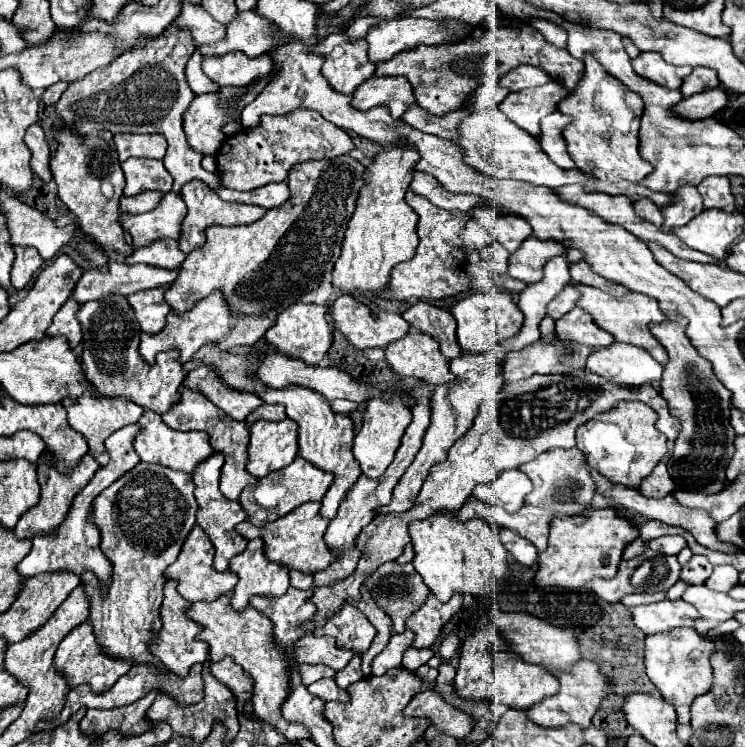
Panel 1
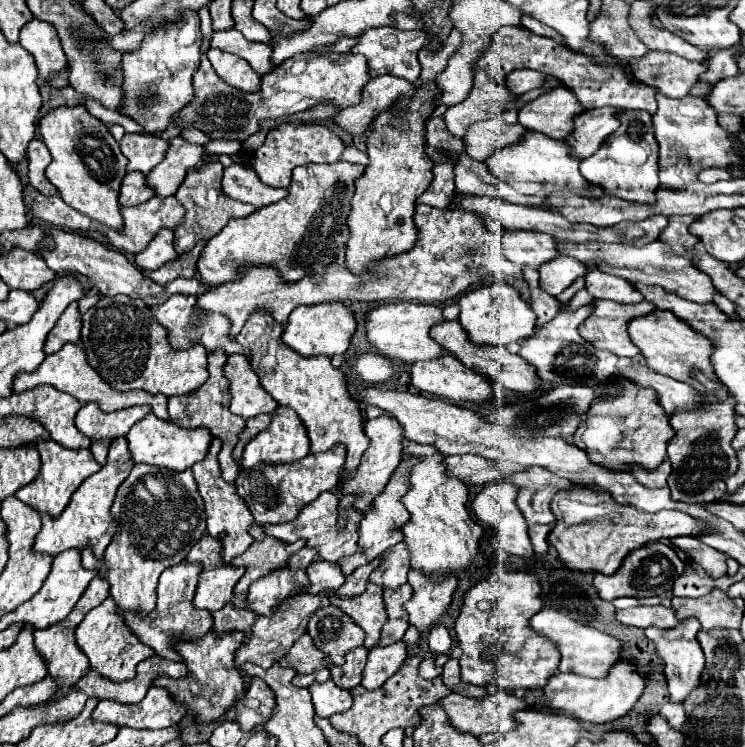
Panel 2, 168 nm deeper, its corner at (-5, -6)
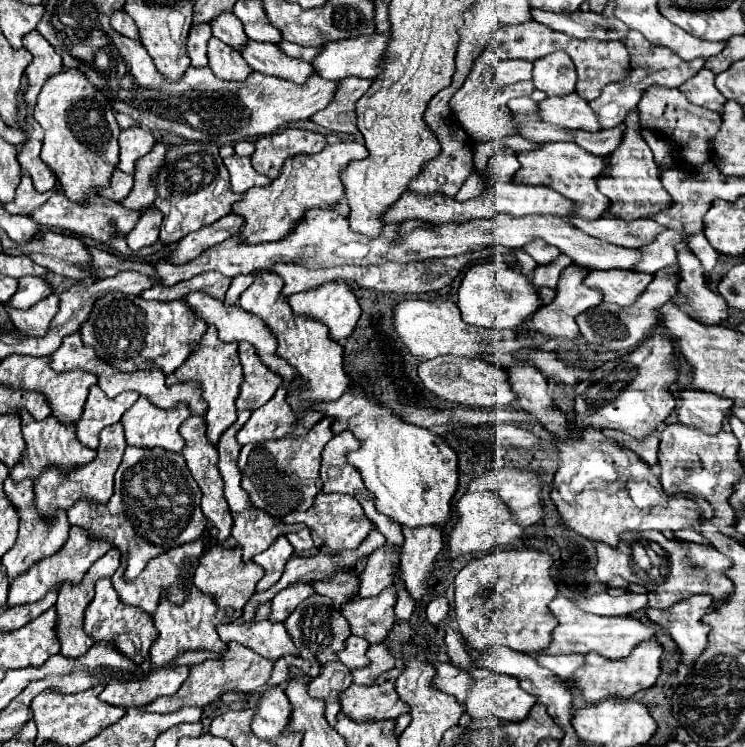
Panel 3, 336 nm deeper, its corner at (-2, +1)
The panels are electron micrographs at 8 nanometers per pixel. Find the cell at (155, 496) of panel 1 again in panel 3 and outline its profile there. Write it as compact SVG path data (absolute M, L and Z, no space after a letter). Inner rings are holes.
M127 446L123 460L115 474L115 492L107 504L97 504L95 500L77 500L75 508L69 508L67 512L71 526L85 526L85 530L91 536L109 538L113 546L121 550L121 556L127 558L127 570L125 578L135 578L145 568L145 564L167 552L169 548L187 544L189 540L201 538L201 532L205 530L207 518L201 512L201 488L197 486L195 478L191 476L183 454L175 454L163 448L137 448Z

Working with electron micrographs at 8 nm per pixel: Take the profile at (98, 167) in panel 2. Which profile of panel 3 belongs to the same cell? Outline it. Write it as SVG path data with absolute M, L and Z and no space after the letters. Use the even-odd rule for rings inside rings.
M63 70L53 74L45 86L41 88L39 96L37 96L37 104L35 104L35 118L41 124L41 128L45 130L45 140L43 140L43 150L41 150L41 160L57 174L61 188L65 190L65 194L75 200L75 202L83 202L87 192L95 192L95 186L109 186L111 174L117 166L119 160L119 124L115 120L113 114L113 106L109 104L109 98L97 88L93 86L85 74L81 70Z

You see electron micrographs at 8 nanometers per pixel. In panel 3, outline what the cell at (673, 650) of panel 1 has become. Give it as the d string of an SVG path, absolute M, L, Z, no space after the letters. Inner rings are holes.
M701 594L701 596L691 596L685 598L677 604L673 604L671 608L665 610L657 610L657 608L647 608L647 618L655 624L659 624L667 634L673 636L673 640L677 642L677 646L681 648L683 660L681 662L693 662L705 648L707 648L707 634L709 634L709 626L703 622L703 616L707 614L707 608L713 604L713 598L709 594Z

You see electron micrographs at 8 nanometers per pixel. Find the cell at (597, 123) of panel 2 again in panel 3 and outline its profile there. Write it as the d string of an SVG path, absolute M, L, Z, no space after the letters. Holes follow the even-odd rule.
M629 30L629 34L623 40L623 44L625 44L625 48L629 52L629 64L631 64L629 76L622 82L606 85L602 89L601 95L590 103L591 108L597 114L597 118L599 118L601 128L615 128L617 124L621 124L625 120L629 110L637 110L637 104L639 104L645 88L649 88L649 86L679 88L683 82L693 78L705 64L703 58L697 58L693 62L685 62L675 52L671 52L669 48L651 46L645 40L645 36L641 36L641 32L633 32L633 30Z

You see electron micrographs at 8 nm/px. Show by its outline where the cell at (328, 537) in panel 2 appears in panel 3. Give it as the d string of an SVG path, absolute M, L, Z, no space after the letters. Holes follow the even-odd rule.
M321 492L321 494L315 496L315 504L309 510L305 510L305 512L291 512L291 514L287 514L281 520L287 522L287 524L305 522L305 526L309 530L313 530L321 538L321 542L327 548L335 550L335 552L339 552L343 548L345 550L355 550L367 538L367 534L375 528L375 524L363 514L363 508L357 502L357 498L353 498L349 494L323 494Z

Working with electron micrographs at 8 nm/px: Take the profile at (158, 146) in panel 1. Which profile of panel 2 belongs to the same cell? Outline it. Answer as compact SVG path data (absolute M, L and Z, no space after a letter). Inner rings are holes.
M126 133L120 141L120 149L128 159L128 171L150 173L168 151L168 141L154 135Z

